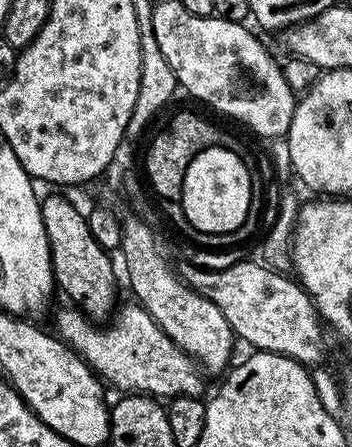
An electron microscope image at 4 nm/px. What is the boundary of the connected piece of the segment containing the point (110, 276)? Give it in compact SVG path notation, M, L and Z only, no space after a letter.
M45 195L41 199L40 209L42 210L42 226L50 242L52 273L56 279L55 287L59 291L61 288L72 299L69 301L89 320L107 321L118 308L116 268L108 257L111 256L109 249L103 248L94 238L94 234L90 234L87 215L83 211L80 213L66 197Z

